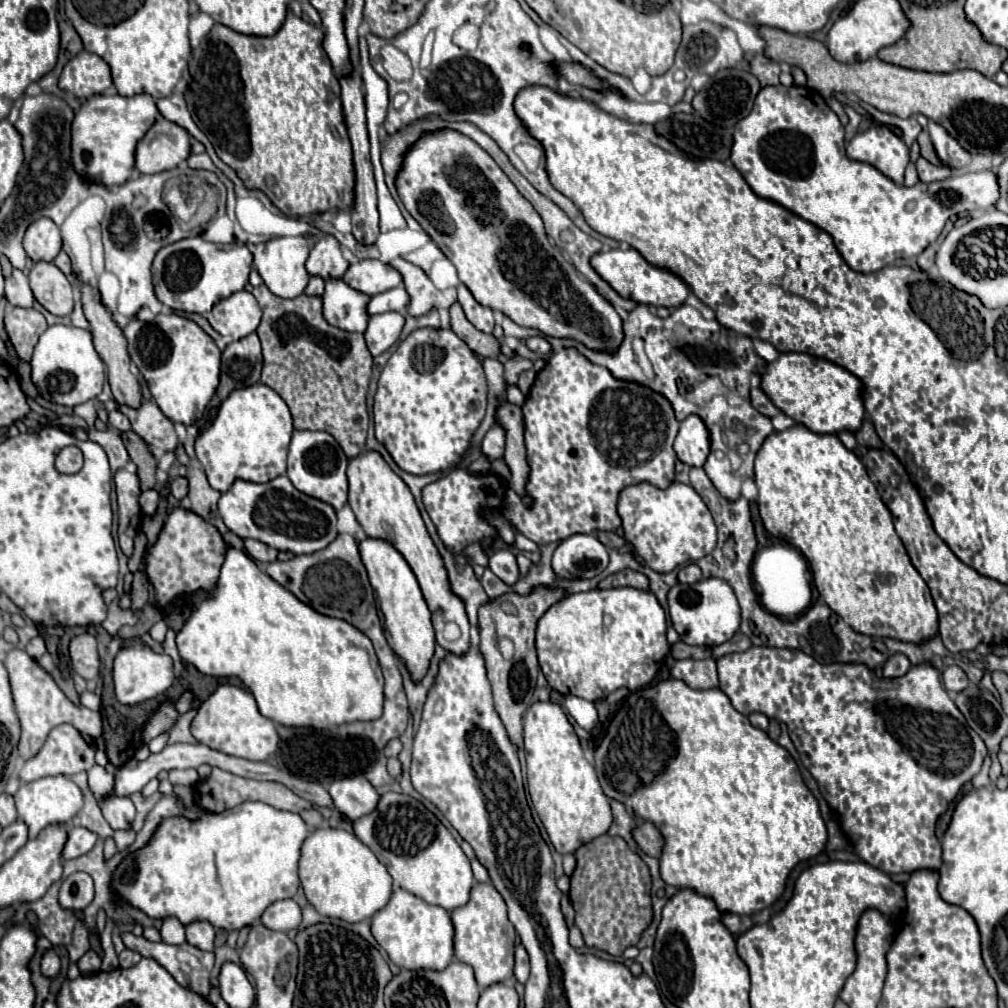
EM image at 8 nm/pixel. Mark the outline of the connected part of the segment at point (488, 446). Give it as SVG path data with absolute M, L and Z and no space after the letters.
M495 423L483 439L483 455L487 455L493 461L499 459L503 451L505 451L505 429L499 423Z

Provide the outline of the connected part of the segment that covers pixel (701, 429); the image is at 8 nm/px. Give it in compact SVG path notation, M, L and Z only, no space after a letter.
M689 415L681 421L675 437L675 453L685 465L703 467L709 455L709 429L699 415Z

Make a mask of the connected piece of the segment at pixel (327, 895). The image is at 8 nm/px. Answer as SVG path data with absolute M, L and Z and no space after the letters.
M319 827L303 843L299 879L309 903L317 909L317 913L349 923L371 919L377 911L381 911L391 897L393 883L385 865L373 855L373 851L353 833L339 827Z

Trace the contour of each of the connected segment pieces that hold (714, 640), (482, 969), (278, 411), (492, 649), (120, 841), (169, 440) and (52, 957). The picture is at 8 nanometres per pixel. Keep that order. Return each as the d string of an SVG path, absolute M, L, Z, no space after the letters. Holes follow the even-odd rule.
M711 577L711 579L701 579L699 583L693 585L677 583L669 591L667 601L669 601L671 623L679 633L681 641L685 641L687 645L707 645L707 647L721 645L727 639L731 639L741 625L739 603L735 599L735 593L723 579Z
M477 883L471 889L467 905L451 911L455 925L455 957L473 967L475 979L481 989L513 979L513 949L517 933L507 917L503 897L489 883Z
M257 383L255 387L233 391L221 403L213 425L197 437L195 453L207 473L209 485L225 493L235 479L267 483L283 475L287 469L291 431L293 421L287 403L271 387Z
M537 587L531 595L521 597L515 593L507 593L497 597L495 601L489 601L487 607L479 609L479 627L481 627L481 653L485 657L487 675L493 687L493 701L495 709L507 729L507 735L511 743L521 749L523 747L523 727L521 717L531 705L531 697L535 691L539 665L537 665L537 653L535 653L535 629L541 615L555 605L559 599L563 599L563 591L549 591L547 587ZM499 639L511 639L515 645L515 653L511 659L505 659L499 651Z
M117 831L113 839L115 839L115 843L117 843L117 849L119 849L121 853L125 853L125 851L129 849L129 845L135 841L135 833L133 833L133 831Z
M143 399L137 409L127 405L119 405L117 409L129 417L133 431L141 435L149 445L163 451L175 451L175 447L179 445L173 423L151 399Z
M47 949L41 957L41 973L49 979L55 979L61 971L61 959L55 949Z

